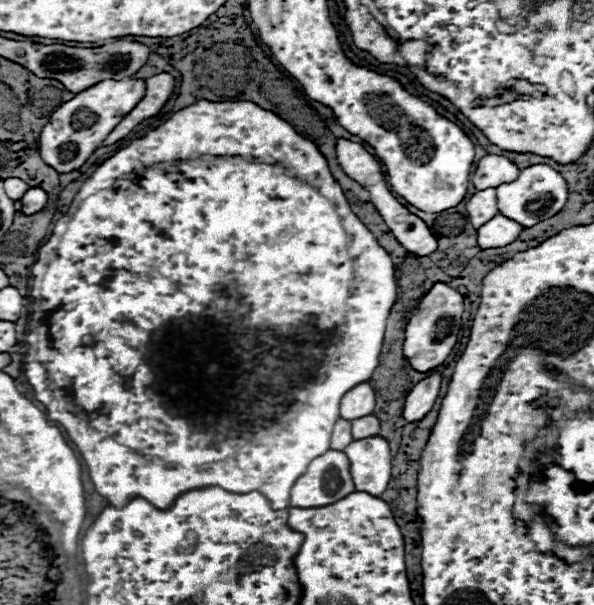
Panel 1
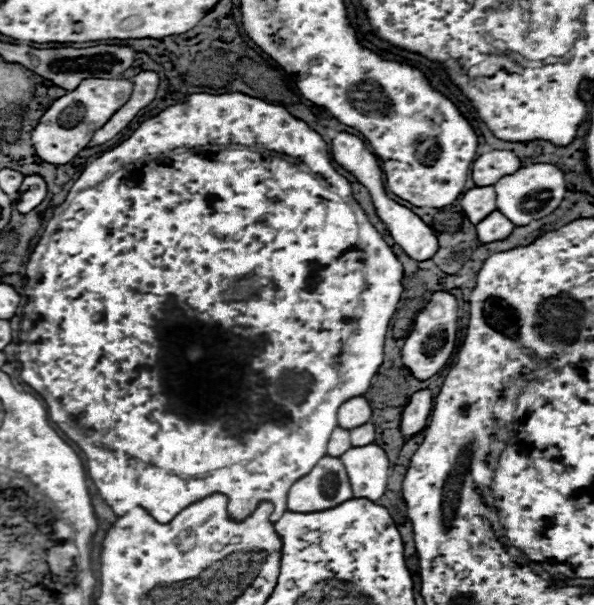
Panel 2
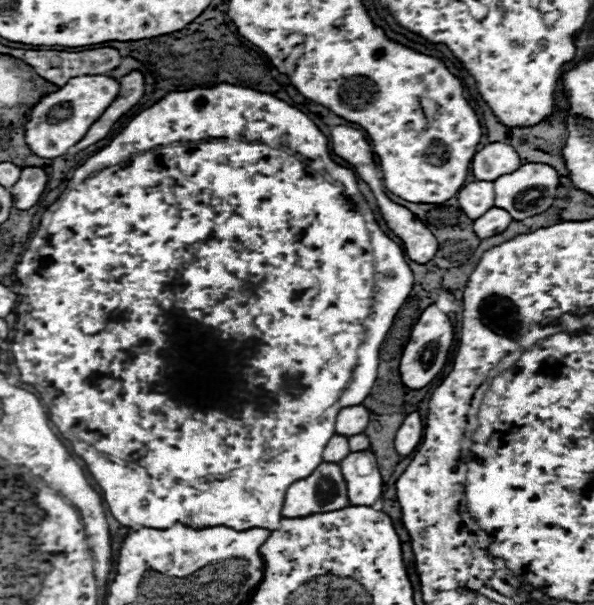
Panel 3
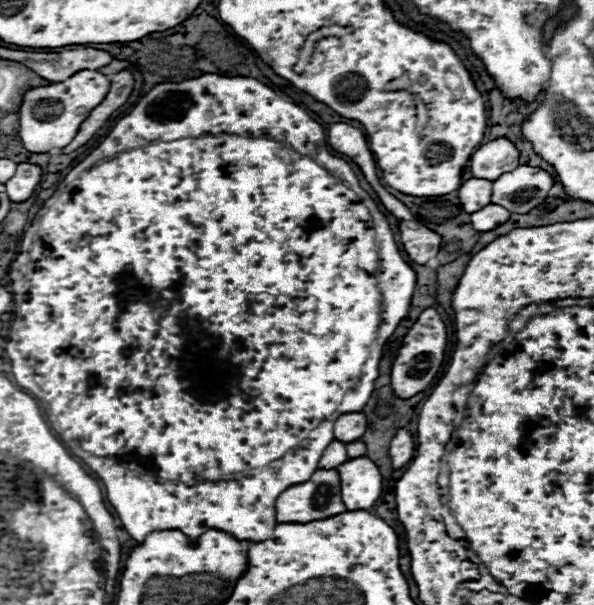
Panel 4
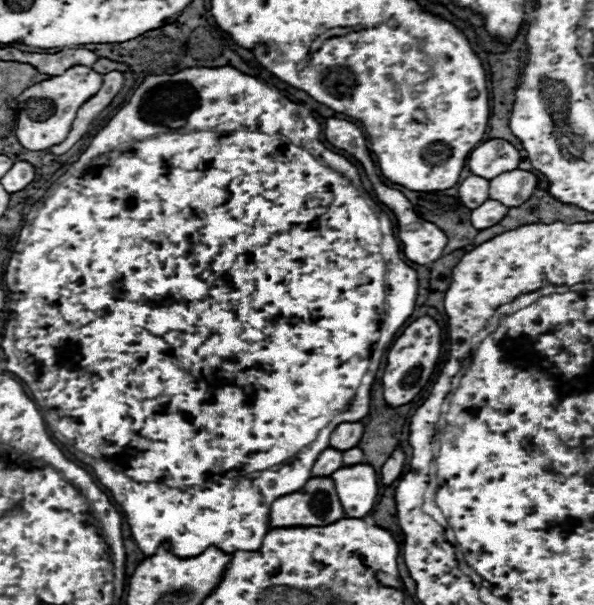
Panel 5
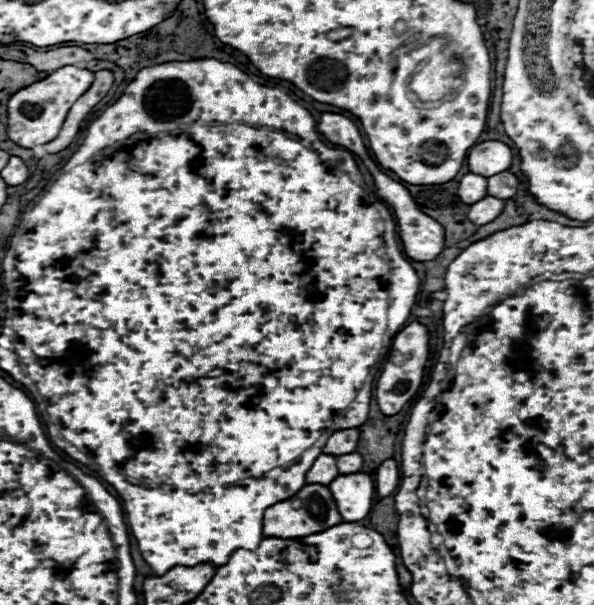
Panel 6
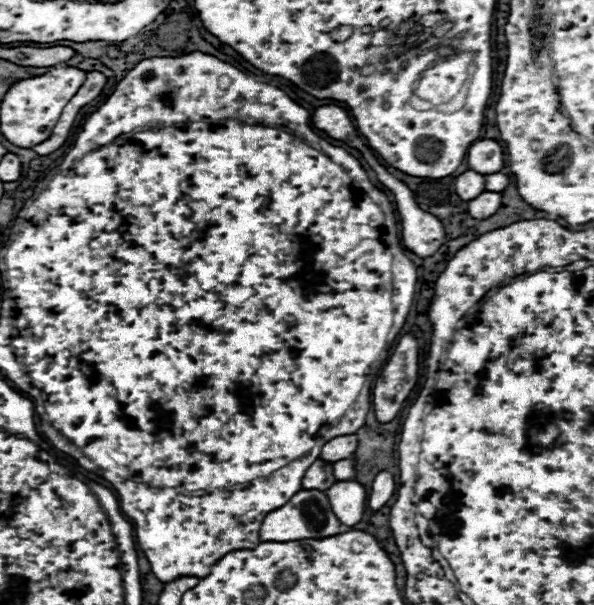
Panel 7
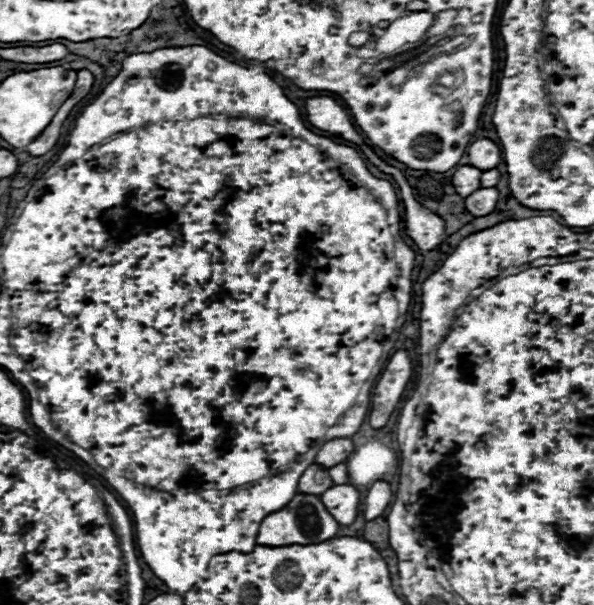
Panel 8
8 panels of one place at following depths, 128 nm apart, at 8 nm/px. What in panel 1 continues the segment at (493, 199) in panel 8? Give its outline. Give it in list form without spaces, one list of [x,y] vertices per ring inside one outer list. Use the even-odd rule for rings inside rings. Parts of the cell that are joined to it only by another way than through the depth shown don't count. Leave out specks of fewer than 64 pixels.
[[[496,214],[492,220],[478,228],[478,246],[484,248],[500,248],[514,242],[520,234],[522,226],[514,220],[508,220],[502,214]]]

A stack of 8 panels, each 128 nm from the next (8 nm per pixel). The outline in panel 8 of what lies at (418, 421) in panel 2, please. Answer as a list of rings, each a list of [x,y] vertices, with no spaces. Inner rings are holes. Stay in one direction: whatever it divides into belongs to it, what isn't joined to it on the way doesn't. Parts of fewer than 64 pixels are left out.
[[[382,480],[372,484],[366,498],[364,498],[364,512],[362,512],[364,520],[368,522],[368,520],[374,520],[374,518],[382,516],[384,510],[388,508],[388,504],[390,504],[390,498],[392,498],[390,484],[386,484]]]

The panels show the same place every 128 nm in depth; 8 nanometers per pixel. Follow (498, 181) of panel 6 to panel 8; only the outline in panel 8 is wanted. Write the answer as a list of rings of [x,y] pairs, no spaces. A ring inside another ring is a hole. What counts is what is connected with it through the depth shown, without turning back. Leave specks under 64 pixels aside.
[[[492,168],[492,170],[484,170],[482,176],[480,176],[480,184],[482,184],[484,188],[492,188],[492,186],[498,184],[498,178],[500,178],[500,172],[498,172],[496,168]]]

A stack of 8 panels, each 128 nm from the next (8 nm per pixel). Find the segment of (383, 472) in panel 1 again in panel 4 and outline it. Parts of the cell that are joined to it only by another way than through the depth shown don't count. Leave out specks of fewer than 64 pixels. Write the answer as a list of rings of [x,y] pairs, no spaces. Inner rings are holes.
[[[370,458],[348,460],[338,468],[340,498],[348,510],[370,510],[382,492],[382,476]]]

